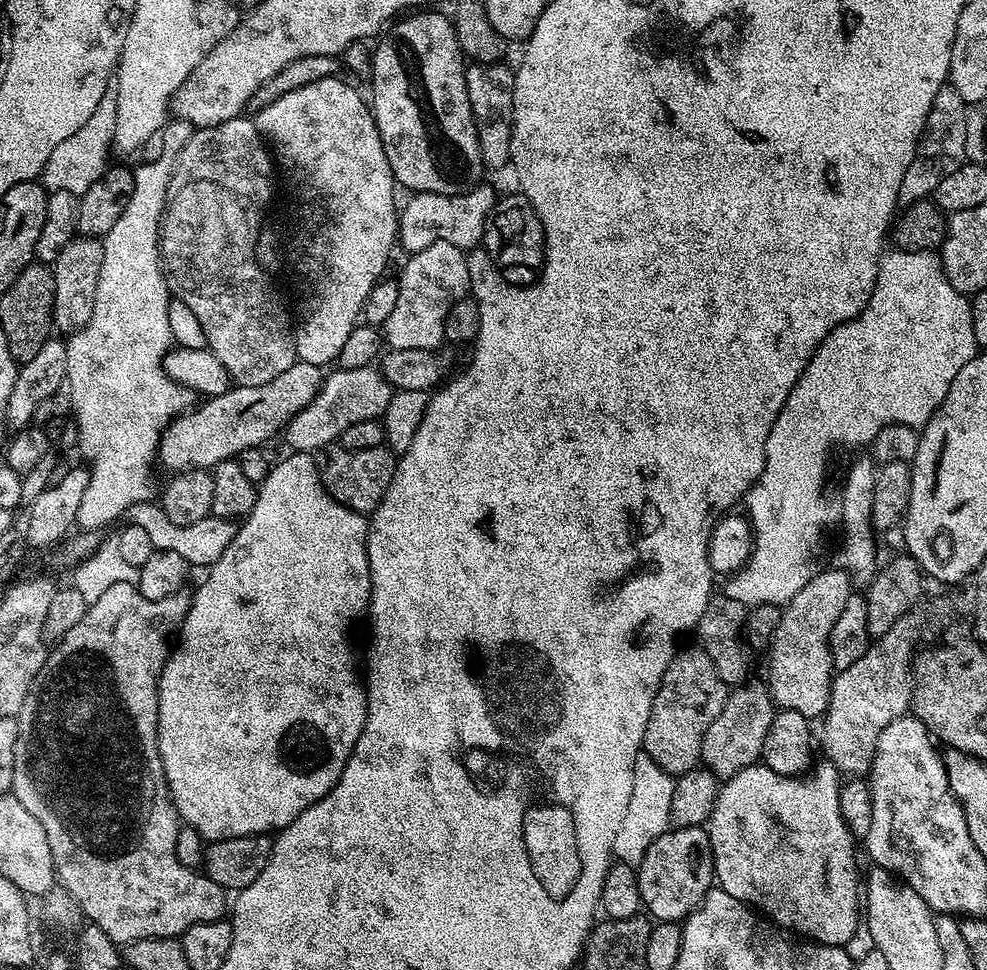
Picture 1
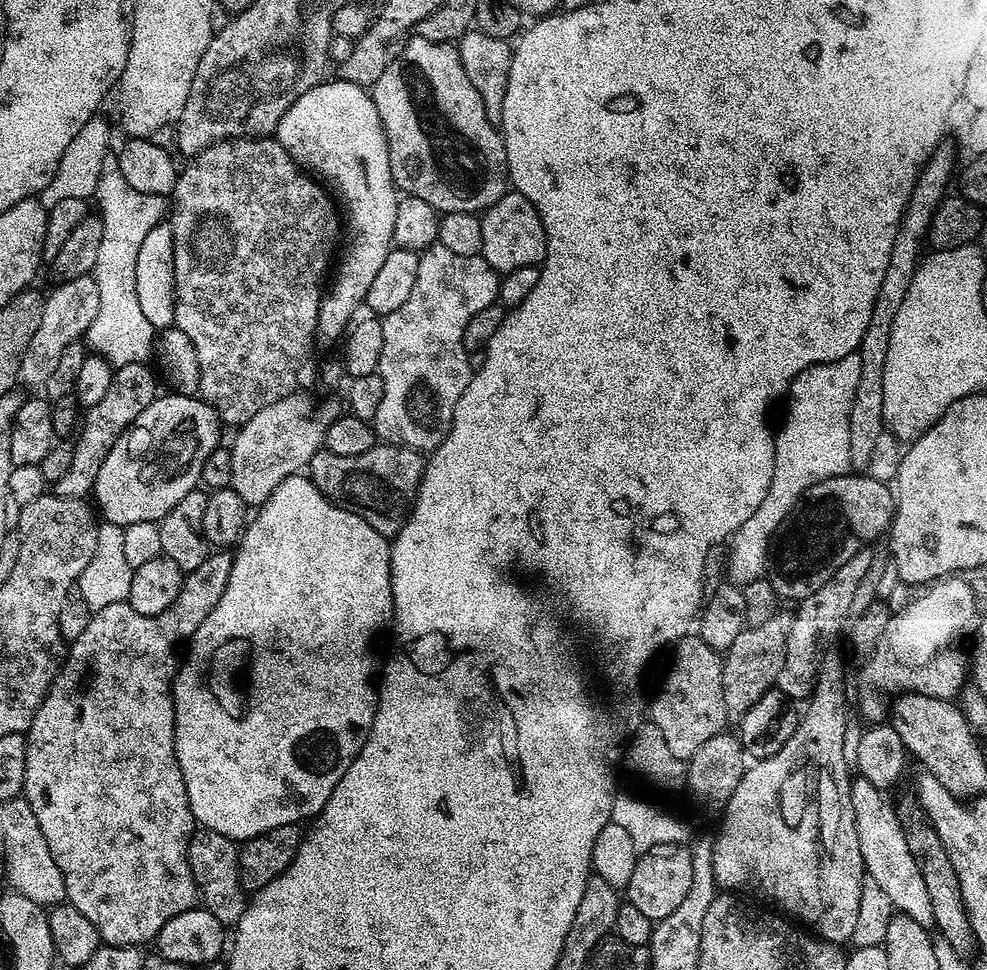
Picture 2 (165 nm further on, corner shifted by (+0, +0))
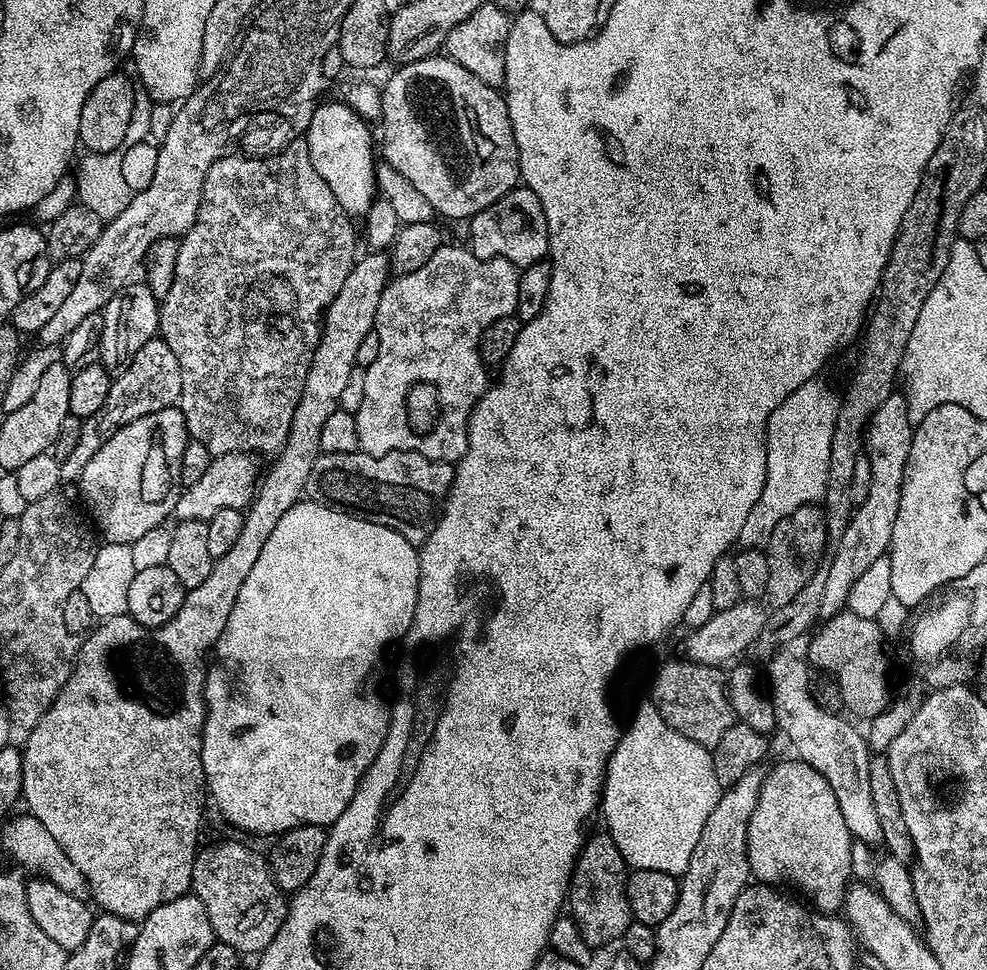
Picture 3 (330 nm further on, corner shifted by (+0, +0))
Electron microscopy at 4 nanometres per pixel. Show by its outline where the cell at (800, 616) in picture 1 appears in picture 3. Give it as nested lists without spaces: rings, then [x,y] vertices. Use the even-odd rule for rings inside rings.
[[[890,395],[873,414],[864,434],[863,455],[868,458],[870,482],[862,499],[855,505],[849,525],[846,526],[840,541],[834,544],[830,552],[829,574],[823,591],[821,617],[837,616],[848,608],[848,595],[854,582],[878,558],[888,555],[892,547],[894,518],[898,518],[898,502],[902,498],[902,482],[906,462],[910,458],[910,442],[914,425],[908,421],[908,401],[903,395]]]

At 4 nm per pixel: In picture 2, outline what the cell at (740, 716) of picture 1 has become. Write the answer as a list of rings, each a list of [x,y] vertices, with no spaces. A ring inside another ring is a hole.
[[[777,610],[774,618],[762,622],[762,626],[747,626],[734,638],[734,642],[726,649],[723,657],[722,690],[726,698],[726,706],[733,717],[740,718],[768,691],[776,688],[776,680],[786,658],[786,642],[790,628],[796,621],[791,611]]]

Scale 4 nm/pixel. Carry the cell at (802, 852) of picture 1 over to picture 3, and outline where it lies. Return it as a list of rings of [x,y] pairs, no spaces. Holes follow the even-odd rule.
[[[791,759],[767,769],[764,783],[760,786],[758,802],[754,806],[754,812],[750,814],[746,830],[748,870],[762,884],[793,884],[815,911],[836,914],[844,907],[844,893],[850,885],[851,846],[854,839],[846,828],[838,801],[826,778],[806,761]]]

